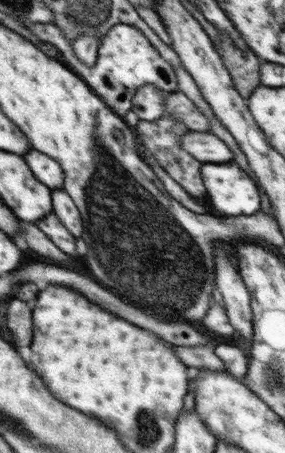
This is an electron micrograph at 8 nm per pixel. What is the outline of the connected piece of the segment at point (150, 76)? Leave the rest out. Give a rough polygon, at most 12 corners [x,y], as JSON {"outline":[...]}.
{"outline":[[18,21],[56,46],[122,118],[141,86],[177,90],[146,33],[117,24],[86,66],[54,24]]}

